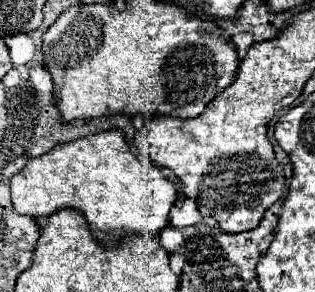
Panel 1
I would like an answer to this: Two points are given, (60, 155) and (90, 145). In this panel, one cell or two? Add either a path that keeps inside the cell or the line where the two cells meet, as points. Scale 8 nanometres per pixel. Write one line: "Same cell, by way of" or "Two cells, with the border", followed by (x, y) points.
Same cell, by way of (75, 147)

